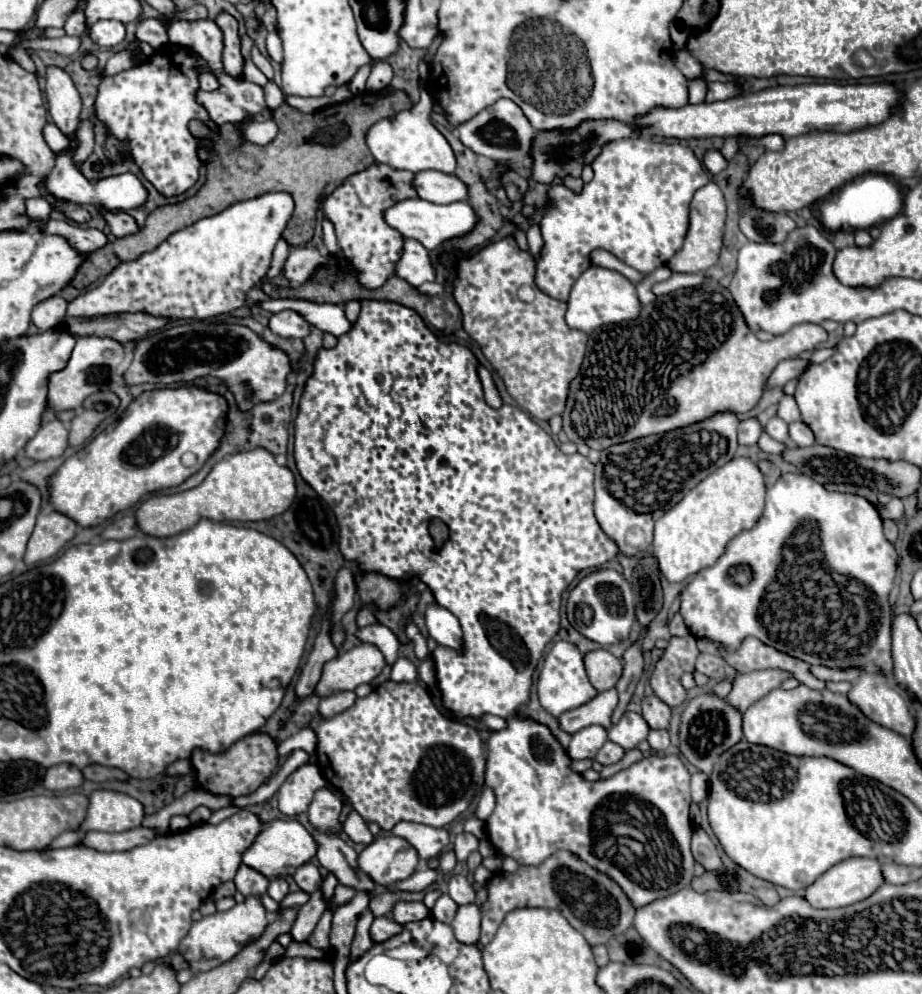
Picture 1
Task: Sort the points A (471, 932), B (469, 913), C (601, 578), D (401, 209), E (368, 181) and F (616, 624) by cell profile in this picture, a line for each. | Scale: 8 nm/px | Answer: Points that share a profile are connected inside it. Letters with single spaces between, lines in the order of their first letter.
A B
C F
D
E

